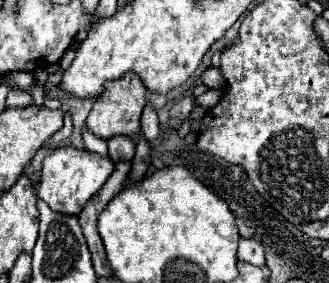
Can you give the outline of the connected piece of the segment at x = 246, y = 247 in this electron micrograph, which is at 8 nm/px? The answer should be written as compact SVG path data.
M241 238L239 248L237 248L237 260L245 262L245 264L253 264L253 266L265 266L263 246L257 240Z

